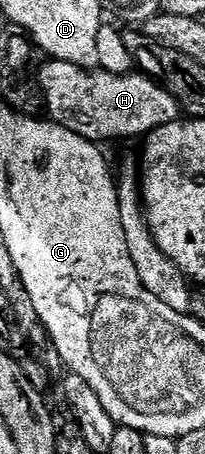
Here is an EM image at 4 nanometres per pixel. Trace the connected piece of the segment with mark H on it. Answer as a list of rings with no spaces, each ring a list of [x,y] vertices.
[[[60,59],[47,61],[43,72],[38,72],[37,83],[46,114],[52,120],[66,120],[65,126],[92,141],[127,139],[130,135],[146,137],[167,123],[180,118],[179,102],[142,73],[114,75],[102,69],[88,69]]]

